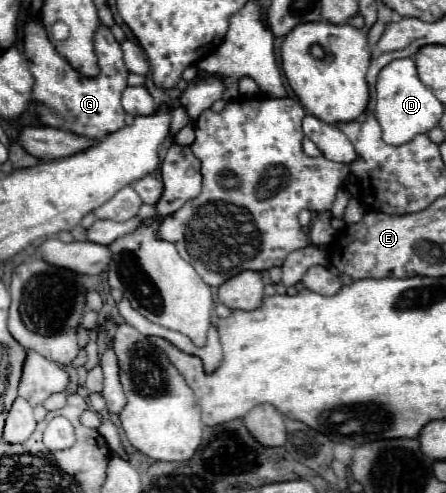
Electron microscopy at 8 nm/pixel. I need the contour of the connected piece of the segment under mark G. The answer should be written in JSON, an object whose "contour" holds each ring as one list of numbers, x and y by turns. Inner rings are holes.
{"contour":[[32,16,28,24,24,26,24,56,28,58,30,72,36,80,32,94,36,100,36,112,44,126,68,130,68,132,98,138,98,140,124,128,126,112,120,104,120,96,126,88,128,70,122,60,122,48,106,26,98,28,94,46,96,46,98,64,100,64,100,76,82,78,82,74,78,74,62,56,58,56,38,16],[58,72,64,72,64,76,58,78]]}

